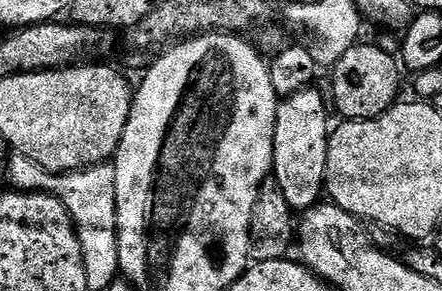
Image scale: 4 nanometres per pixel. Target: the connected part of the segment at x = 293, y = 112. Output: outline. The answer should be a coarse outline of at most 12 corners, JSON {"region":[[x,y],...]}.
{"region":[[317,89],[286,95],[272,178],[287,205],[322,202],[331,134]]}

